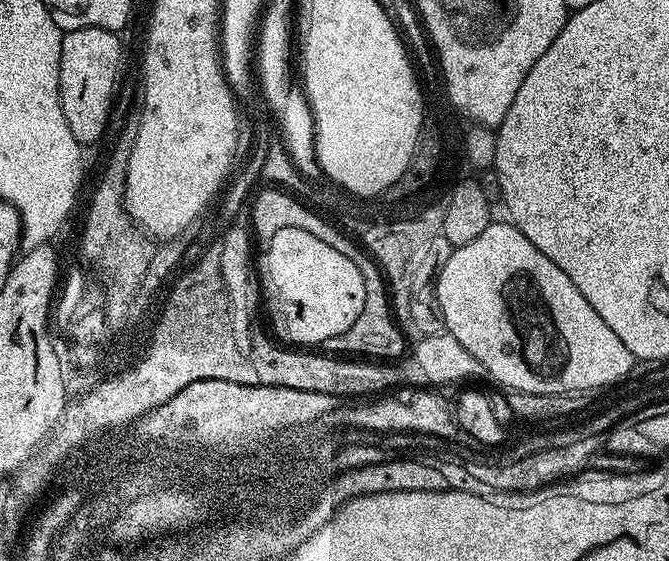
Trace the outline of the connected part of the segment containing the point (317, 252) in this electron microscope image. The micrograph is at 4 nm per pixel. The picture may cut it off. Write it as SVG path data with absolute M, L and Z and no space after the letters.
M297 228L278 230L278 234L267 241L266 248L268 257L264 260L264 268L268 271L267 295L279 300L290 300L288 304L296 308L294 316L288 316L286 338L289 343L296 346L323 346L326 338L334 338L358 322L358 314L362 314L362 306L366 306L366 282L362 278L362 270L358 270L358 266L354 266L346 254L338 254L338 250L334 250L334 246L326 246L322 238L314 238L314 234Z

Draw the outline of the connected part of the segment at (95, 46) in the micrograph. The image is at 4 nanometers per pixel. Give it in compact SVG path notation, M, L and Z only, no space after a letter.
M79 28L64 32L60 38L60 101L66 126L81 146L96 144L108 128L116 75L120 72L120 39L104 28Z

